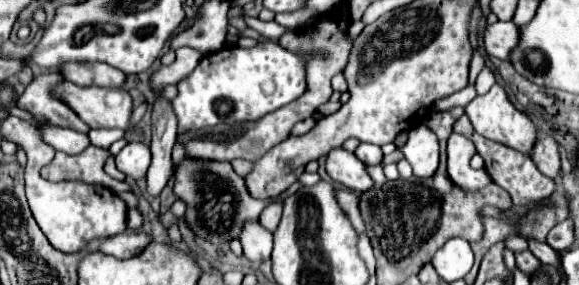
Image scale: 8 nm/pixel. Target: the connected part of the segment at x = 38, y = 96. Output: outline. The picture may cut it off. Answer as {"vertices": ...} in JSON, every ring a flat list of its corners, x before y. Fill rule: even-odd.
{"vertices":[[43,74,33,78,33,82,19,96,17,106,29,110,33,118,41,118,41,122,53,122,53,126,69,126,71,130,89,132,89,126,77,118,69,106,51,96,51,88,63,80,61,74]]}

